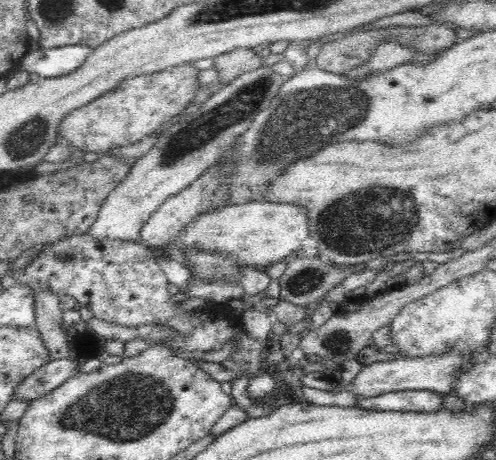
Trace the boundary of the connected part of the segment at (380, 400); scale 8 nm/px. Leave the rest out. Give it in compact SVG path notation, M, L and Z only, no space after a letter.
M404 390L370 398L356 398L356 403L374 411L438 412L443 408L442 396L441 393L428 390Z

